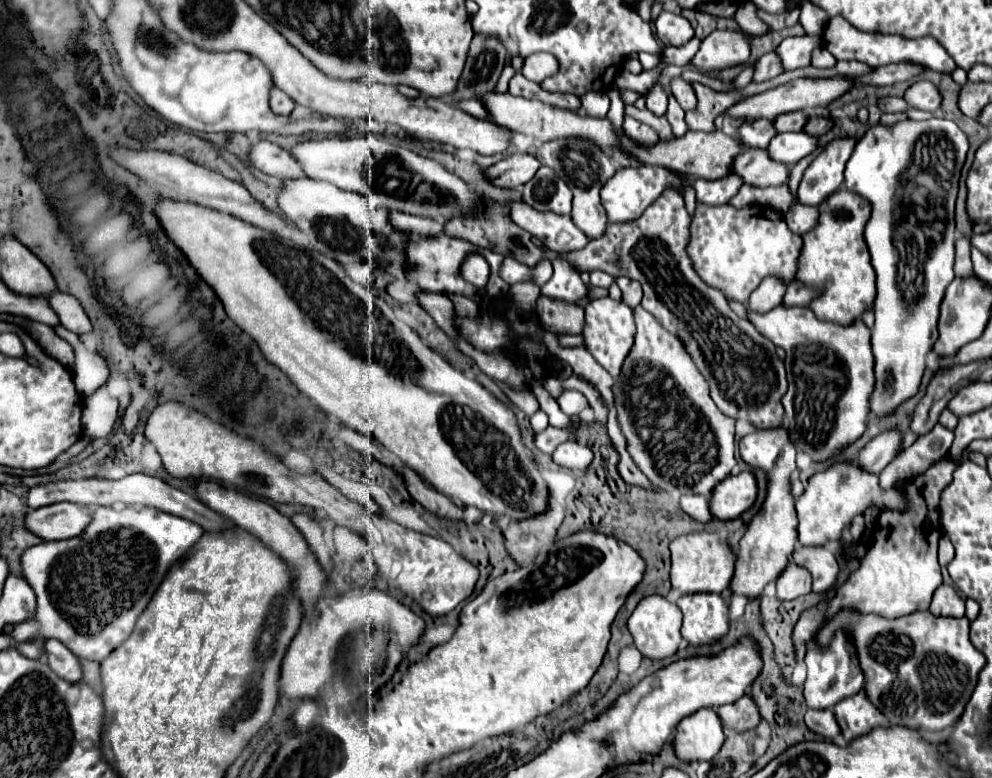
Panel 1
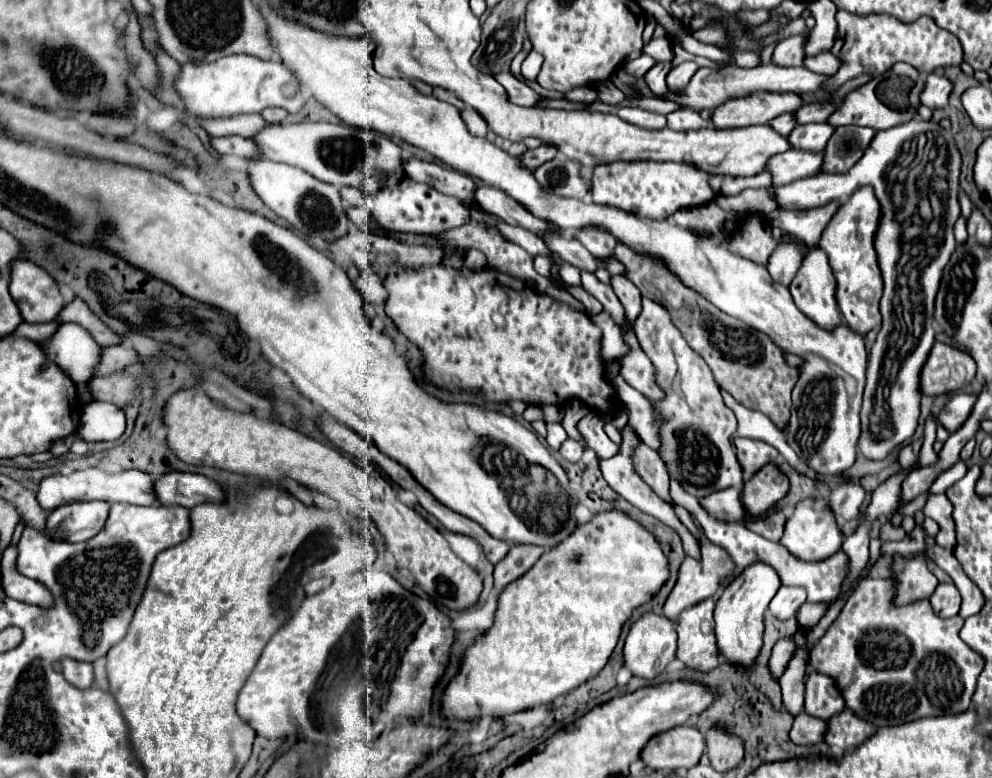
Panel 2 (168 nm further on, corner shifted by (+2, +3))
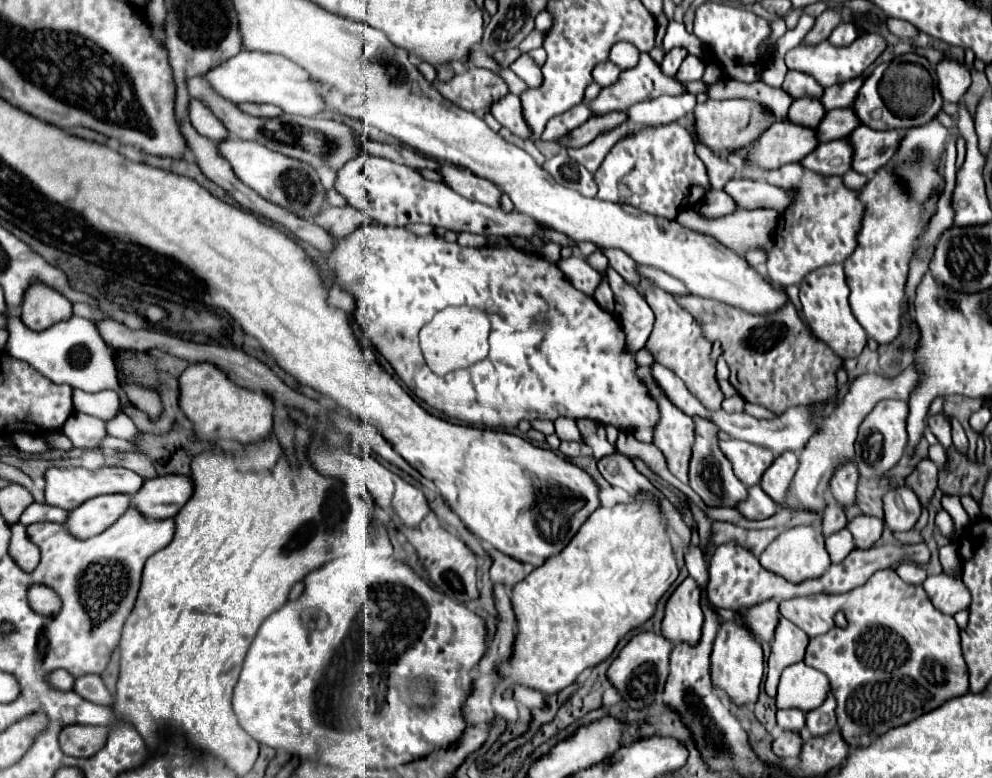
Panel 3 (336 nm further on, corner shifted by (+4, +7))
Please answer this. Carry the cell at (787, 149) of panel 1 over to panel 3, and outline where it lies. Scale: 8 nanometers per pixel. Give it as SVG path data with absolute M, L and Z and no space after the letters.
M841 108L841 110L831 110L827 112L827 116L823 116L823 120L819 122L819 126L815 128L817 140L819 142L827 142L827 140L839 140L849 136L857 126L859 126L859 118L853 114L851 108Z

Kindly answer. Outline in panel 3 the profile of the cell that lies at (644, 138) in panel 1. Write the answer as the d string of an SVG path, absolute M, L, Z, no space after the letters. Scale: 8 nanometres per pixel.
M683 94L683 96L659 96L655 100L633 104L627 110L627 120L635 126L663 126L671 124L675 120L681 120L683 116L691 114L695 108L695 96Z

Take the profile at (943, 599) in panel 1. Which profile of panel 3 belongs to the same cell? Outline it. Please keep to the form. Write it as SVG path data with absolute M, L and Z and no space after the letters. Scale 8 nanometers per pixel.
M947 574L927 576L927 580L923 582L923 588L929 594L933 606L945 614L955 614L967 608L971 602L971 594L963 586L963 582Z

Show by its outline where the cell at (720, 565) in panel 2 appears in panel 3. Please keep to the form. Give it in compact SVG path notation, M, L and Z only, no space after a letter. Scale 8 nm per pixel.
M685 578L677 590L669 596L665 604L665 618L661 624L663 636L671 642L697 644L701 636L703 612L701 612L701 592L695 580Z

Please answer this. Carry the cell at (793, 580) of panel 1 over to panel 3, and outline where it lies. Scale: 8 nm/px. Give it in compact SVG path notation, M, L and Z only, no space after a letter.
M765 600L761 604L755 604L745 614L745 624L755 632L755 636L761 642L769 642L775 634L775 628L779 624L779 602L777 600Z

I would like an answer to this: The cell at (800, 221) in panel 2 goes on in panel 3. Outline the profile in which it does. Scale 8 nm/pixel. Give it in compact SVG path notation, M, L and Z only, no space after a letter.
M847 172L847 174L843 176L843 184L845 184L845 188L849 188L849 190L861 190L861 188L865 186L865 182L867 182L867 178L861 176L861 174L857 174L857 172Z

